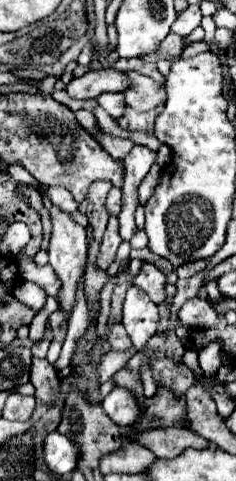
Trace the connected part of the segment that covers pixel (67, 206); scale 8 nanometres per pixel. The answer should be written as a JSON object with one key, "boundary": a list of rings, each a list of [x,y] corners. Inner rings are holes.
{"boundary":[[[61,186],[59,188],[47,188],[47,190],[43,190],[43,194],[51,200],[53,206],[59,206],[61,210],[67,210],[69,214],[77,210],[77,202],[73,200],[73,196],[67,188],[61,188]]]}

